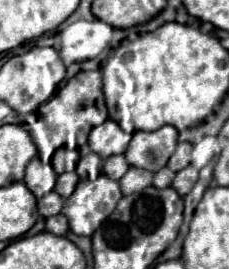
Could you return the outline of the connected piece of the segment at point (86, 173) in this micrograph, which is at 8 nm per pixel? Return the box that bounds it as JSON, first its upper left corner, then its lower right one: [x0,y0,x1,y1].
[75,152,101,180]

